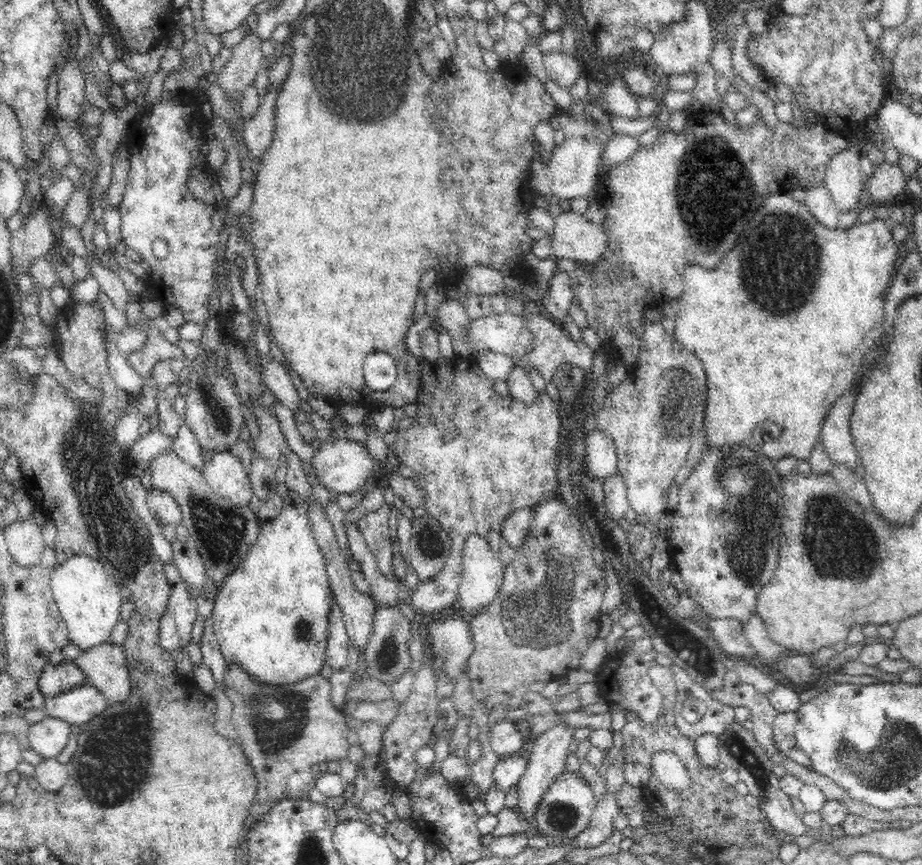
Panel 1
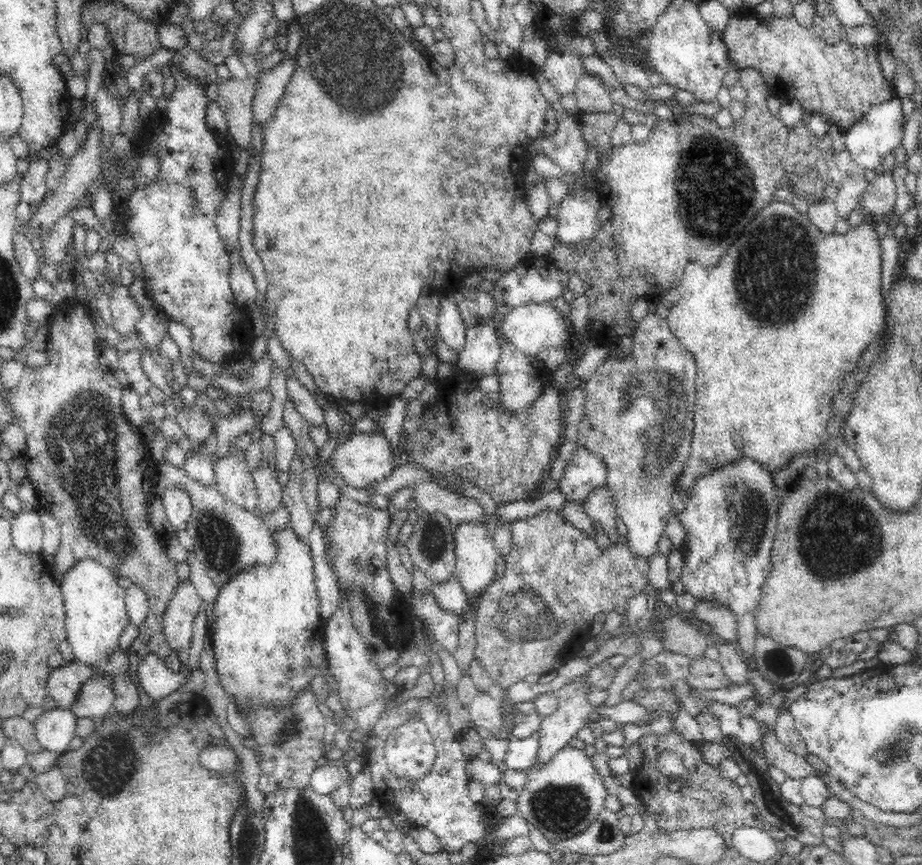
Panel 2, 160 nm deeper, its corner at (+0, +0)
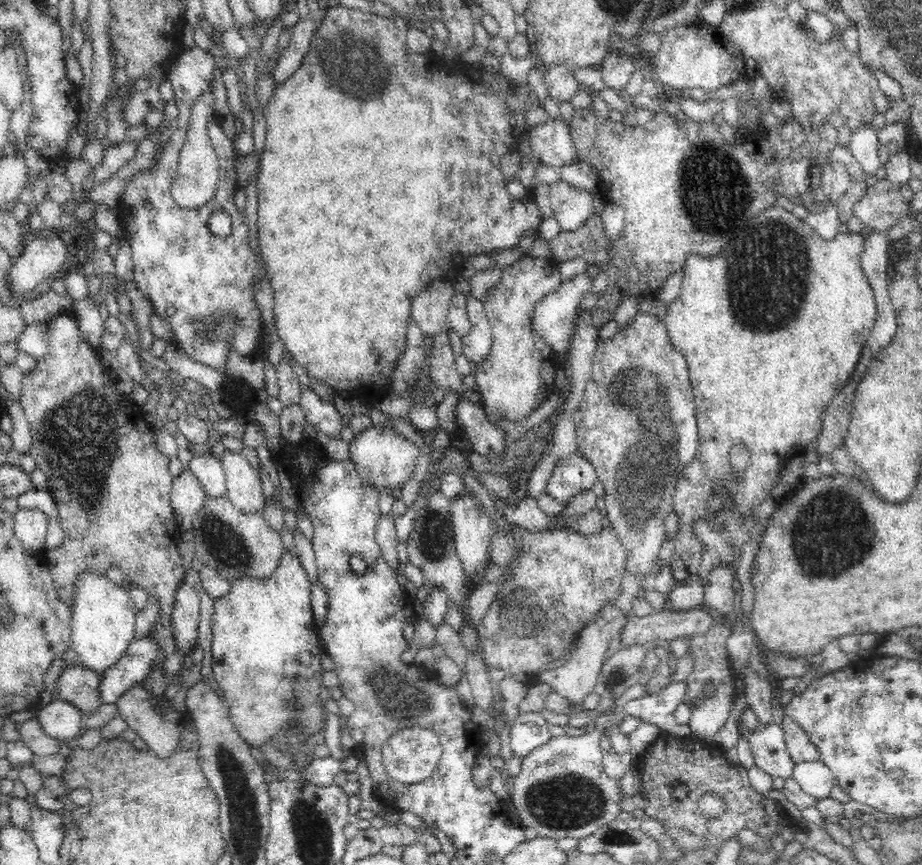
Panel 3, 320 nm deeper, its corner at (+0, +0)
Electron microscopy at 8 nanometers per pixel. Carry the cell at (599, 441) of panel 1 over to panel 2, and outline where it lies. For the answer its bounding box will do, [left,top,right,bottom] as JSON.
[555,446,607,502]

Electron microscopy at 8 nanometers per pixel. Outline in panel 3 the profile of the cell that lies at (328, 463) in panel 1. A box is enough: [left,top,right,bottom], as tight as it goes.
[349,424,420,490]

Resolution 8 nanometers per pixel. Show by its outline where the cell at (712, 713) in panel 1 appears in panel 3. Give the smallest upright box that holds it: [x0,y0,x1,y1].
[735,722,795,779]

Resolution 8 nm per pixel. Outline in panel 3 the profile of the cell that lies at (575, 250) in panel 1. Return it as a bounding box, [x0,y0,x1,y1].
[550,180,596,232]

